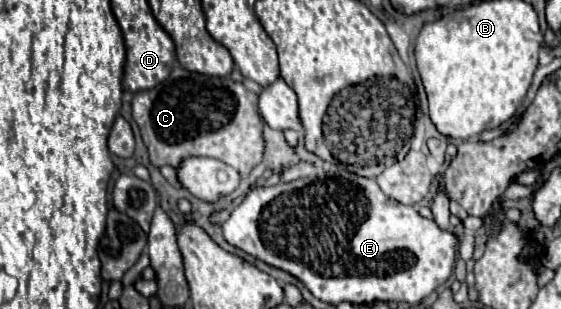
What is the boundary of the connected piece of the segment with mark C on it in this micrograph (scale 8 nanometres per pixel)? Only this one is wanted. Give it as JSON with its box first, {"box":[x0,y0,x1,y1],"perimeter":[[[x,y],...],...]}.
{"box":[131,67,263,175],"perimeter":[[[175,67],[159,87],[137,91],[131,107],[155,167],[177,167],[181,159],[197,155],[219,159],[247,175],[263,157],[257,93],[247,91],[243,83],[237,83],[231,77],[215,79]]]}

